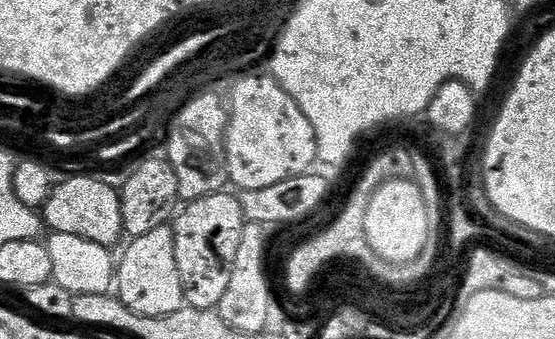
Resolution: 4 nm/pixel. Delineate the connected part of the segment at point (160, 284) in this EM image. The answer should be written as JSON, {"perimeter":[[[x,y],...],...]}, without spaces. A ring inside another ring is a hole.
{"perimeter":[[[166,224],[155,228],[155,232],[147,232],[147,236],[139,236],[138,238],[132,239],[128,243],[130,246],[126,248],[122,254],[119,254],[119,261],[115,266],[115,294],[116,297],[120,298],[127,308],[131,308],[131,312],[135,312],[139,316],[147,316],[148,318],[167,318],[172,319],[175,312],[179,312],[182,306],[185,305],[185,289],[181,283],[181,277],[179,276],[179,268],[175,264],[175,236],[173,235],[172,225]]]}

